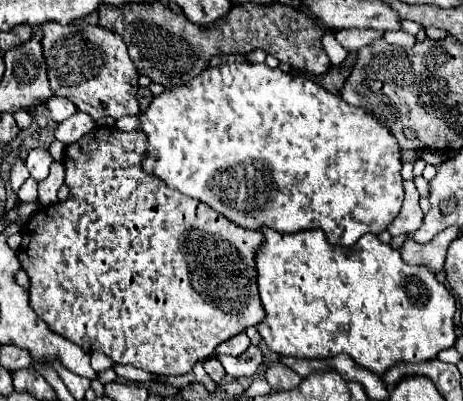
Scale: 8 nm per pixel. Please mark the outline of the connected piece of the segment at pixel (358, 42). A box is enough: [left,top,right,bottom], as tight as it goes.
[337,29,383,53]

